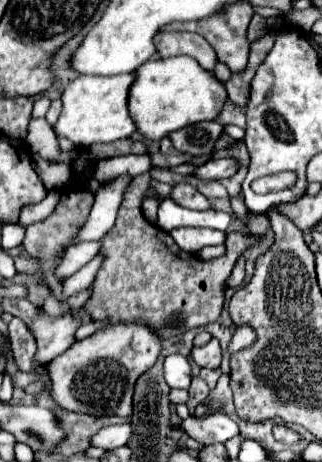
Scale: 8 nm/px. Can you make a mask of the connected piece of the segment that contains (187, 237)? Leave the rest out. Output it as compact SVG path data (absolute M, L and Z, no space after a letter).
M175 228L169 232L173 240L179 244L181 250L185 252L199 252L203 246L209 244L223 244L225 234L219 230L209 230L209 228Z

